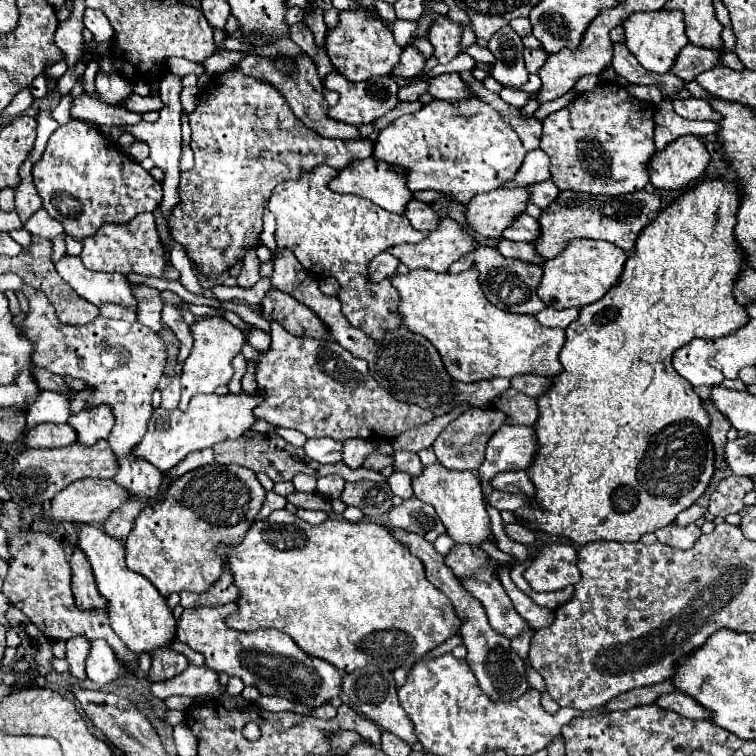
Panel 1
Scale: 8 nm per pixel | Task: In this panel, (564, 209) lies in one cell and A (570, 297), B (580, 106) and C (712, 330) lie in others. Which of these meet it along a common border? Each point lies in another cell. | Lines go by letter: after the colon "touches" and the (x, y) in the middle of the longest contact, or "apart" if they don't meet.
A: touches (592, 239)
B: touches (603, 194)
C: touches (637, 237)

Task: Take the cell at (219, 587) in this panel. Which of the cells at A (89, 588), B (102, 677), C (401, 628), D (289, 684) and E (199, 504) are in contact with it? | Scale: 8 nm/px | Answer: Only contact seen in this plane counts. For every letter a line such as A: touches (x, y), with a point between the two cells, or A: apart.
A: apart
B: apart
C: touches (233, 583)
D: touches (209, 605)
E: touches (203, 591)

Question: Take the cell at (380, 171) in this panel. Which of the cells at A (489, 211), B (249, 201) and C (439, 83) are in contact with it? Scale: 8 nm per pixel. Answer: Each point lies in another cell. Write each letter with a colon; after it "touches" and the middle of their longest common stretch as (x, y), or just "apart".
A: apart
B: touches (353, 161)
C: apart

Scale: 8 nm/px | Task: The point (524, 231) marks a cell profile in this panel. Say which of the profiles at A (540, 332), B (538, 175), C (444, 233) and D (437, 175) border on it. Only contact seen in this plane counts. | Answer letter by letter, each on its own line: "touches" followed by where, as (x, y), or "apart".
A: apart
B: apart
C: apart
D: apart

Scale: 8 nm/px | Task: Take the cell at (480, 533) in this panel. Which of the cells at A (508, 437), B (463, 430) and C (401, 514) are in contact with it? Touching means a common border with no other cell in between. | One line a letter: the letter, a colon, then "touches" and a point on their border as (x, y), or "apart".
A: touches (478, 477)
B: touches (455, 469)
C: touches (434, 510)

